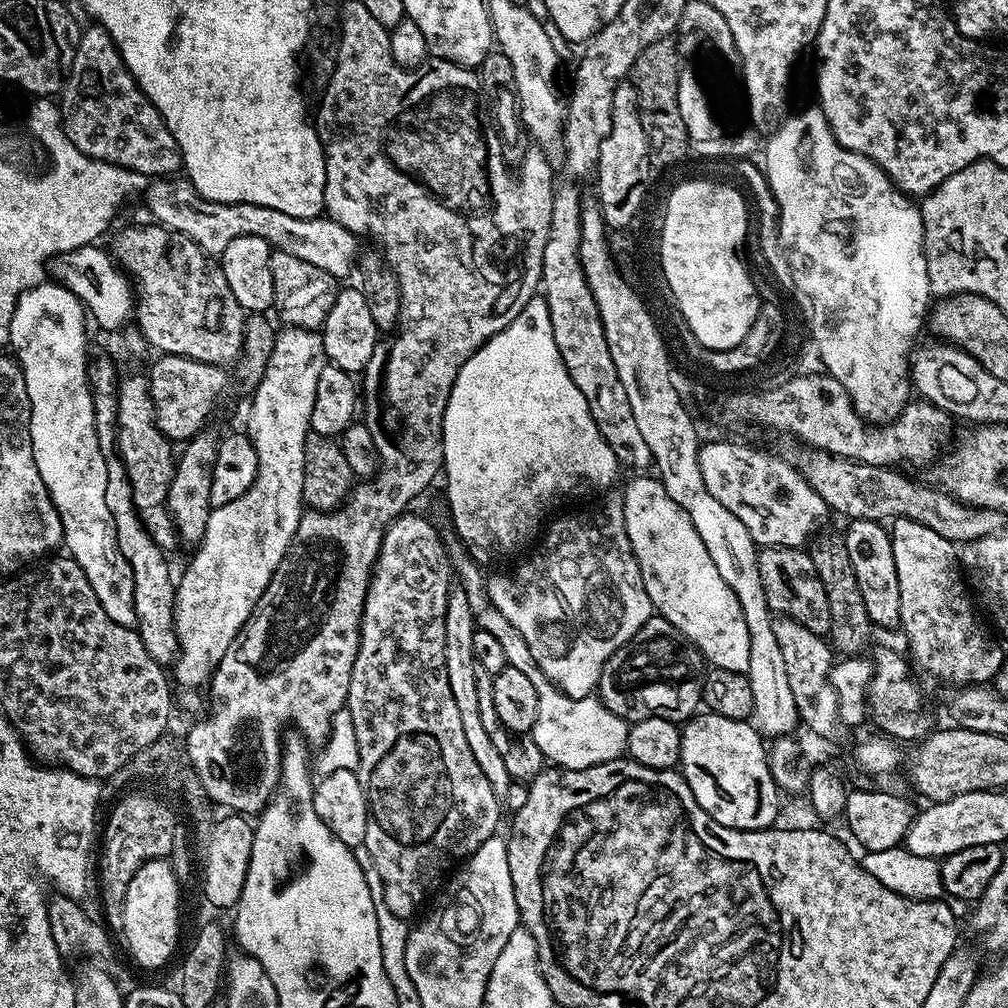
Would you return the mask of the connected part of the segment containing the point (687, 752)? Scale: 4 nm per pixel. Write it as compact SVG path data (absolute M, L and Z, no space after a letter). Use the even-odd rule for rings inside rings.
M709 711L700 715L693 715L683 725L678 765L698 806L702 806L714 822L722 822L722 826L738 830L773 827L780 812L782 793L770 774L766 744L759 731L748 720L722 718Z

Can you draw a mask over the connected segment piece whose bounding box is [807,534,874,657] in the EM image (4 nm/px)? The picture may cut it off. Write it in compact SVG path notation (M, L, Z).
M817 535L811 541L807 553L814 562L816 577L826 590L826 602L830 602L830 630L827 635L837 653L845 657L860 656L863 648L867 649L873 643L874 625L870 614L866 614L866 602L862 602L862 590L858 590L858 578L854 578L854 566L850 566L850 554L846 554L843 535L824 535Z

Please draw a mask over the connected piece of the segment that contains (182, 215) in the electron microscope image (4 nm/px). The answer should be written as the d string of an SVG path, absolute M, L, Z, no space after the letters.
M184 178L153 179L146 189L147 196L148 208L152 211L151 219L155 223L189 236L201 250L209 254L224 252L226 246L234 242L234 238L257 236L271 244L275 251L294 254L294 258L302 258L302 262L310 262L310 266L318 266L318 270L326 270L326 274L337 278L353 275L358 257L358 237L355 232L346 230L346 226L327 215L311 218L291 216L282 214L280 208L247 202L219 204L216 200L202 198Z

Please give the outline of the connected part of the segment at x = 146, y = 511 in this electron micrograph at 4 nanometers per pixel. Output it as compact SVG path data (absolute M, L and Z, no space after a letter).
M121 375L116 397L118 398L116 451L120 454L120 460L124 463L124 469L132 487L136 514L159 548L171 550L178 544L176 527L172 521L172 515L168 513L167 505L168 487L176 469L173 441L169 440L164 431L156 425L156 411L148 389L147 375Z

